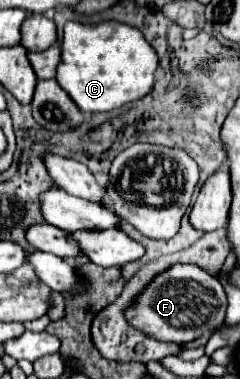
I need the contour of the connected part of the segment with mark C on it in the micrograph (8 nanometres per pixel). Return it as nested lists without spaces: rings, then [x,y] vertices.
[[[67,22],[55,80],[79,110],[109,112],[149,94],[157,66],[157,52],[133,26],[119,22],[103,22],[99,26]]]

